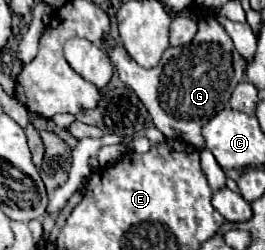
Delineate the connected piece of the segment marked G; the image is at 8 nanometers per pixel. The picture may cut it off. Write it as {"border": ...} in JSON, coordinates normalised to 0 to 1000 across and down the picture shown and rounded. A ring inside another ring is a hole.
{"border":[[[762,72],[747,88],[747,136],[732,144],[732,176],[717,168],[717,184],[702,176],[672,192],[634,192],[611,216],[604,256],[566,280],[521,264],[483,224],[483,208],[445,168],[430,168],[415,136],[392,144],[385,192],[400,200],[453,320],[521,376],[521,392],[566,448],[581,504],[626,552],[687,552],[747,600],[777,592],[755,528],[762,504],[860,424],[868,376],[891,336],[913,328],[928,272],[913,224],[883,200],[868,144],[808,72]]]}

